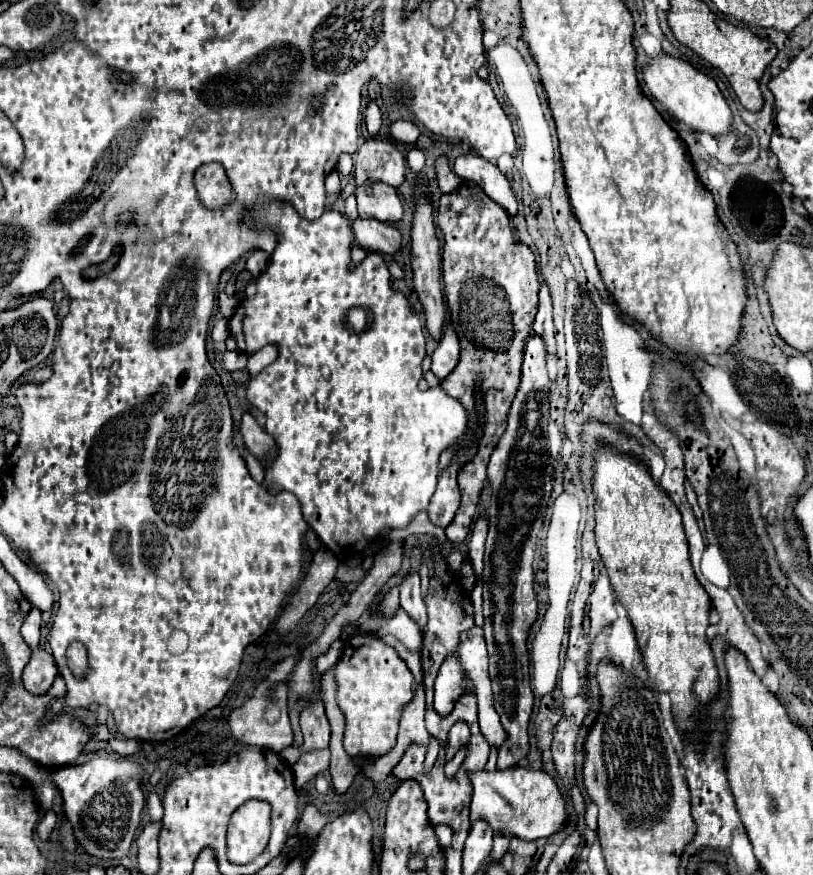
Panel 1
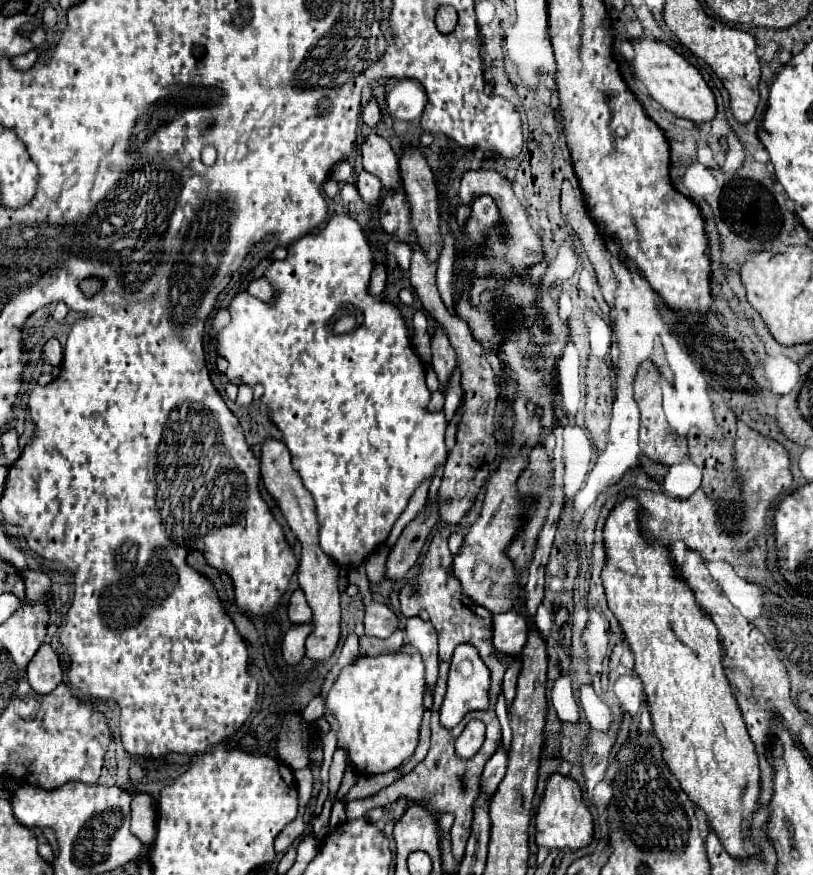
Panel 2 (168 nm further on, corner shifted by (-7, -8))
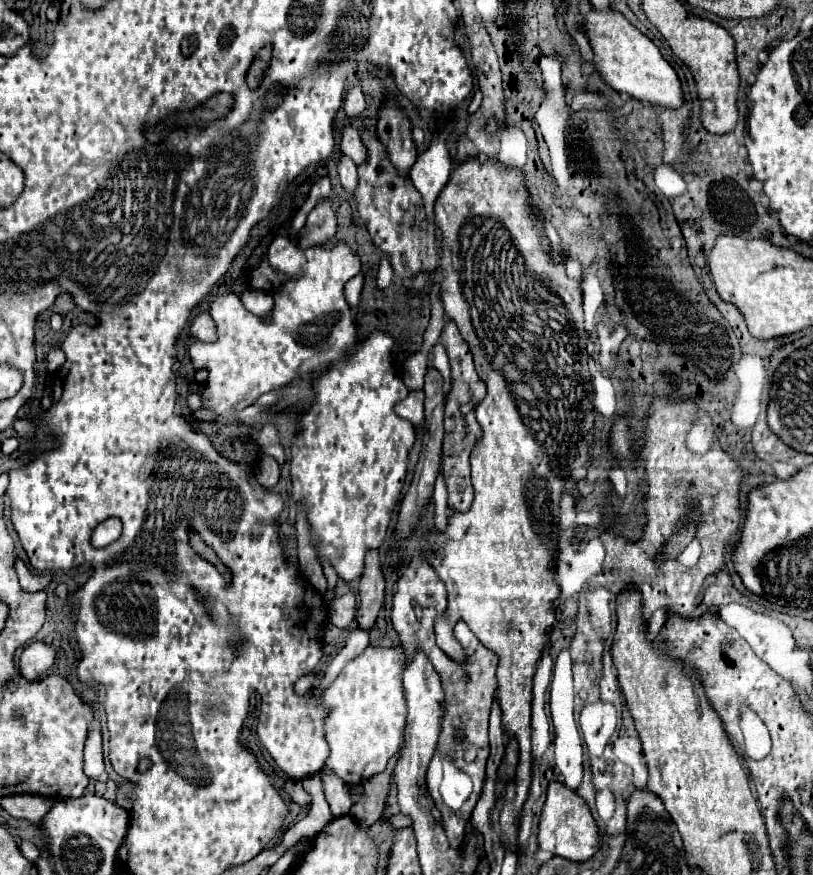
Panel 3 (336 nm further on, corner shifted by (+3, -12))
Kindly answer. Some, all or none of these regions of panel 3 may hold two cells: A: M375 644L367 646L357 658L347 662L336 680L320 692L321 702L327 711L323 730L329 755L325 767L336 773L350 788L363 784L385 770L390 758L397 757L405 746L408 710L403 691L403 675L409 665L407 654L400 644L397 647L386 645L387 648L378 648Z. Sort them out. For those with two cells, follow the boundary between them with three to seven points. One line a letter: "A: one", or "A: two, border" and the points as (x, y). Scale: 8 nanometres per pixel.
A: one

